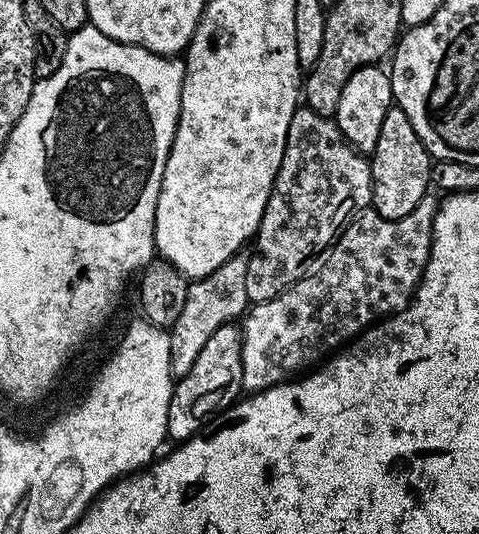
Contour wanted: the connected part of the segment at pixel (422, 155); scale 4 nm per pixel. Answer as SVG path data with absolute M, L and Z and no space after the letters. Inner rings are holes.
M397 106L391 107L385 114L385 122L381 122L381 135L377 138L377 146L369 153L369 163L371 166L371 203L370 207L374 208L381 218L396 220L405 218L409 210L421 202L421 198L428 195L431 183L431 165L433 158L427 153L426 146L417 138L417 130L413 130L413 122L409 122L405 110Z

